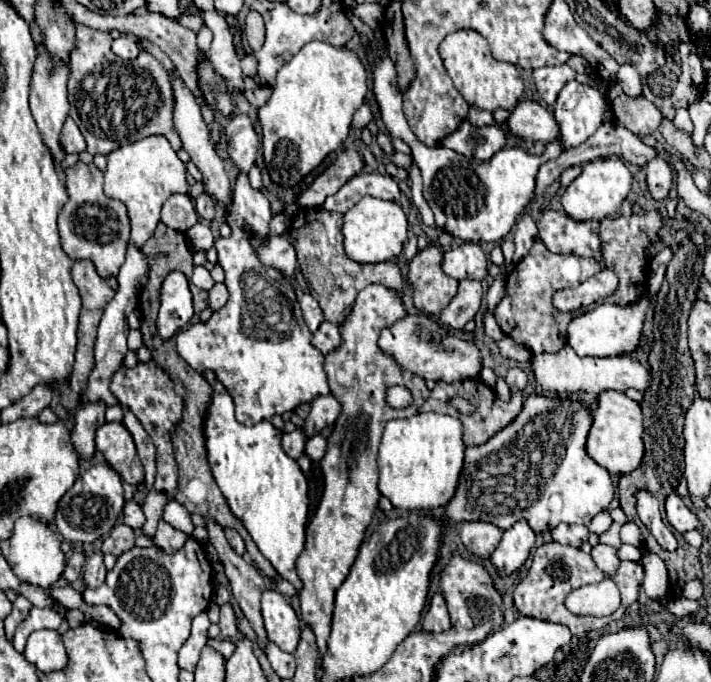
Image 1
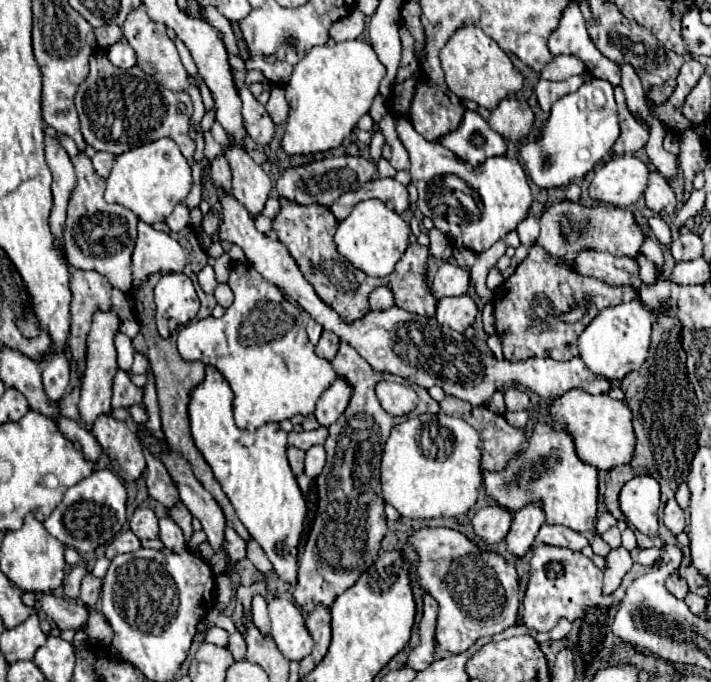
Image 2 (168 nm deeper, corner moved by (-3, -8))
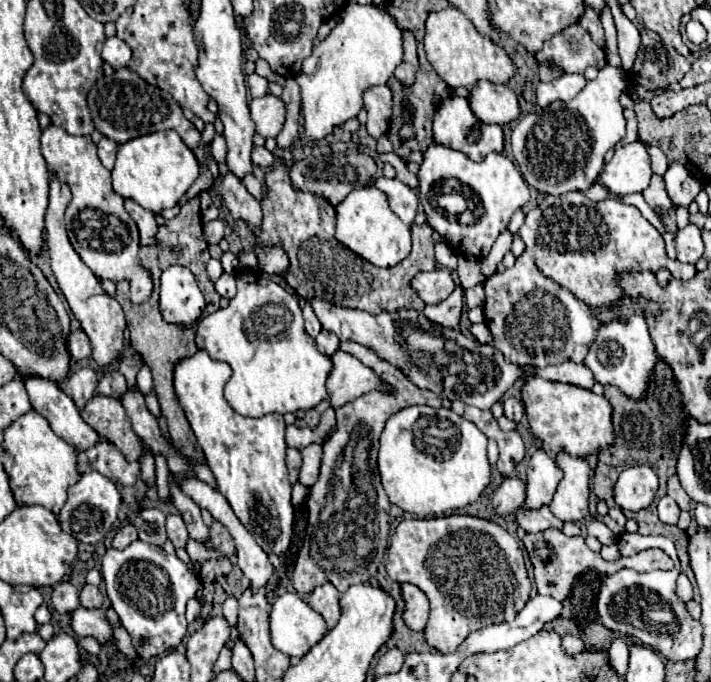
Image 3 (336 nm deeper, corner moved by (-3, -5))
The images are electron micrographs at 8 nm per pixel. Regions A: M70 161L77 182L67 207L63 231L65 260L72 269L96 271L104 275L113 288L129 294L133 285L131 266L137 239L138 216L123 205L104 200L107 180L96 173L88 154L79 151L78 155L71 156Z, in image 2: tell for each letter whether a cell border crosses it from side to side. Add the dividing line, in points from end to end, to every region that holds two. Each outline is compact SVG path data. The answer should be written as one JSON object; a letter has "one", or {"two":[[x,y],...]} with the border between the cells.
{"A":"one"}

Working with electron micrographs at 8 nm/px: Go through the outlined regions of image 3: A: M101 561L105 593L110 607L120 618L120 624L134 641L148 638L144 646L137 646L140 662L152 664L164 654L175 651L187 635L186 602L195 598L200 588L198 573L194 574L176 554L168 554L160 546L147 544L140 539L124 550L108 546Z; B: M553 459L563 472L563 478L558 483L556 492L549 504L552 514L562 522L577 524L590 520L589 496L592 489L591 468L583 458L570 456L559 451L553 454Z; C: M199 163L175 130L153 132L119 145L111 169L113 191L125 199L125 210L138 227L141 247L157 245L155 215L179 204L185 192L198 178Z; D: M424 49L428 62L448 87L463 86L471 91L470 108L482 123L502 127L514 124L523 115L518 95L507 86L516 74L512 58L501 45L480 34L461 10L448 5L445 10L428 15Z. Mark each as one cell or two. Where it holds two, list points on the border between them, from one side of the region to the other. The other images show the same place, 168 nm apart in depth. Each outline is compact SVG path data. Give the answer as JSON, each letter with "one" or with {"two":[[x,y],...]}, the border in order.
{"A":"one","B":"one","C":{"two":[[125,200],[132,199],[155,214]]},"D":{"two":[[506,85],[482,79],[475,84],[472,90]]}}

